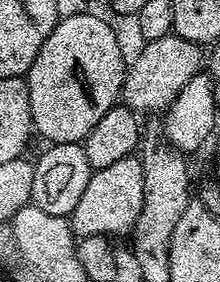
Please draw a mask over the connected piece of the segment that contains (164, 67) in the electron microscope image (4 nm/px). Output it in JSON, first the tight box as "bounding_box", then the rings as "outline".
{"bounding_box":[122,35,201,113],"outline":[[[167,35],[161,39],[150,39],[136,55],[136,60],[129,62],[124,76],[122,103],[137,113],[143,111],[163,112],[182,93],[186,81],[201,70],[201,44],[191,43],[177,35]]]}

